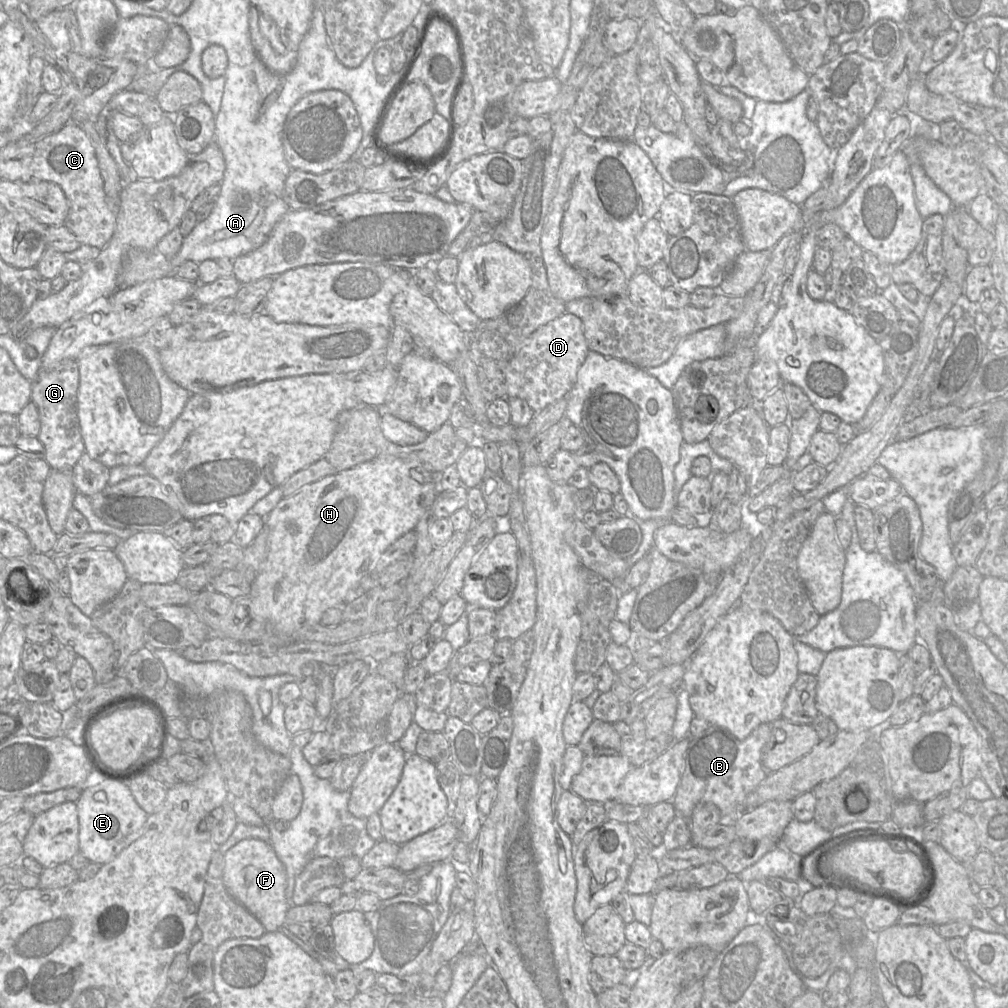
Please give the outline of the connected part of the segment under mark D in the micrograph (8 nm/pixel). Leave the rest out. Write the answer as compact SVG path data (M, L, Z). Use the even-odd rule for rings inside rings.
M565 312L538 328L525 340L517 355L511 359L505 368L506 398L521 398L534 412L541 411L569 393L588 352L582 320Z

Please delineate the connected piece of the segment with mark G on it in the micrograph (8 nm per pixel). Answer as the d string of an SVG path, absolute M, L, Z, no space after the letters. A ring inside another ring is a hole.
M64 359L50 370L40 370L32 382L30 401L37 406L40 419L37 438L43 444L45 460L53 470L71 470L85 452L78 419L78 388L79 368L75 359Z

